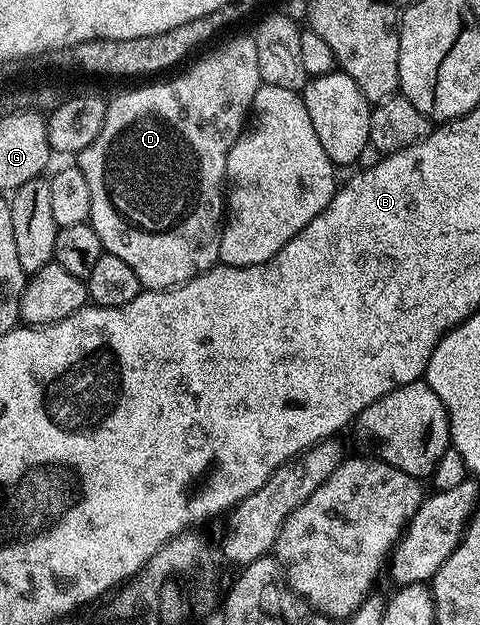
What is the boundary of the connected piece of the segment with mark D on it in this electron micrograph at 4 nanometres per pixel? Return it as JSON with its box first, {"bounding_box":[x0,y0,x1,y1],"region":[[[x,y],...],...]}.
{"bounding_box":[79,36,262,290],"region":[[[237,36],[234,40],[226,42],[222,48],[209,52],[194,68],[186,70],[182,76],[169,80],[166,84],[153,84],[157,82],[145,82],[142,88],[133,88],[122,96],[108,101],[103,118],[103,130],[79,154],[79,166],[83,170],[83,178],[87,178],[87,187],[91,190],[91,214],[88,223],[92,224],[95,234],[99,234],[99,242],[105,252],[115,254],[122,262],[127,262],[131,270],[135,270],[135,278],[139,278],[142,289],[160,290],[162,288],[175,288],[178,284],[185,284],[191,278],[195,278],[200,272],[205,272],[218,263],[219,242],[223,227],[223,209],[227,200],[223,195],[226,187],[225,167],[227,166],[227,154],[231,146],[240,138],[250,115],[253,99],[261,89],[262,79],[259,74],[259,50],[255,46],[253,36]]]}

